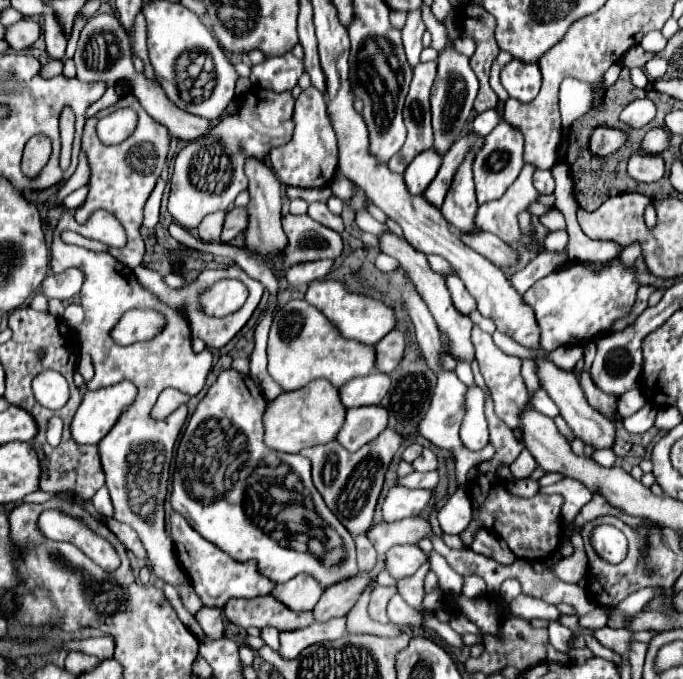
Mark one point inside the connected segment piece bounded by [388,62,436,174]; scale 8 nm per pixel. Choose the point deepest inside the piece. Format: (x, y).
(417, 110)

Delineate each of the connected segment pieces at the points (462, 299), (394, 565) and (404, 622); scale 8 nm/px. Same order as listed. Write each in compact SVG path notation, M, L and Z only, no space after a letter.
M442 274L446 280L446 286L452 294L452 302L454 306L462 312L462 314L470 314L472 308L476 308L476 300L472 298L472 294L466 290L464 282L456 276L456 274Z
M402 544L390 548L390 552L384 554L384 560L386 560L386 570L394 578L402 578L414 574L422 564L426 564L428 556L416 544Z
M394 594L388 602L388 618L392 624L398 626L420 626L422 624L422 616L412 610L402 598L400 594Z

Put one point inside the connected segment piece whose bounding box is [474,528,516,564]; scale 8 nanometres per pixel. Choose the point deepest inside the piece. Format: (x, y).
(487, 543)

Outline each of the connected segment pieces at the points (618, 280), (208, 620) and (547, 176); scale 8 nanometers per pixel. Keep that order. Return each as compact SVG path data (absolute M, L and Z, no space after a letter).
M614 258L600 268L594 264L576 262L538 280L524 294L524 302L532 304L536 312L542 332L540 344L544 344L544 350L556 350L558 346L576 346L586 340L592 342L594 336L608 332L614 322L628 318L636 306L638 288L640 284L636 280L634 266L622 264L620 258Z
M204 606L198 614L196 614L198 624L202 626L204 634L212 640L222 638L224 636L224 620L222 620L222 610L220 608L208 608Z
M540 170L538 180L534 180L536 188L542 188L542 194L552 194L554 192L554 176L550 170Z

